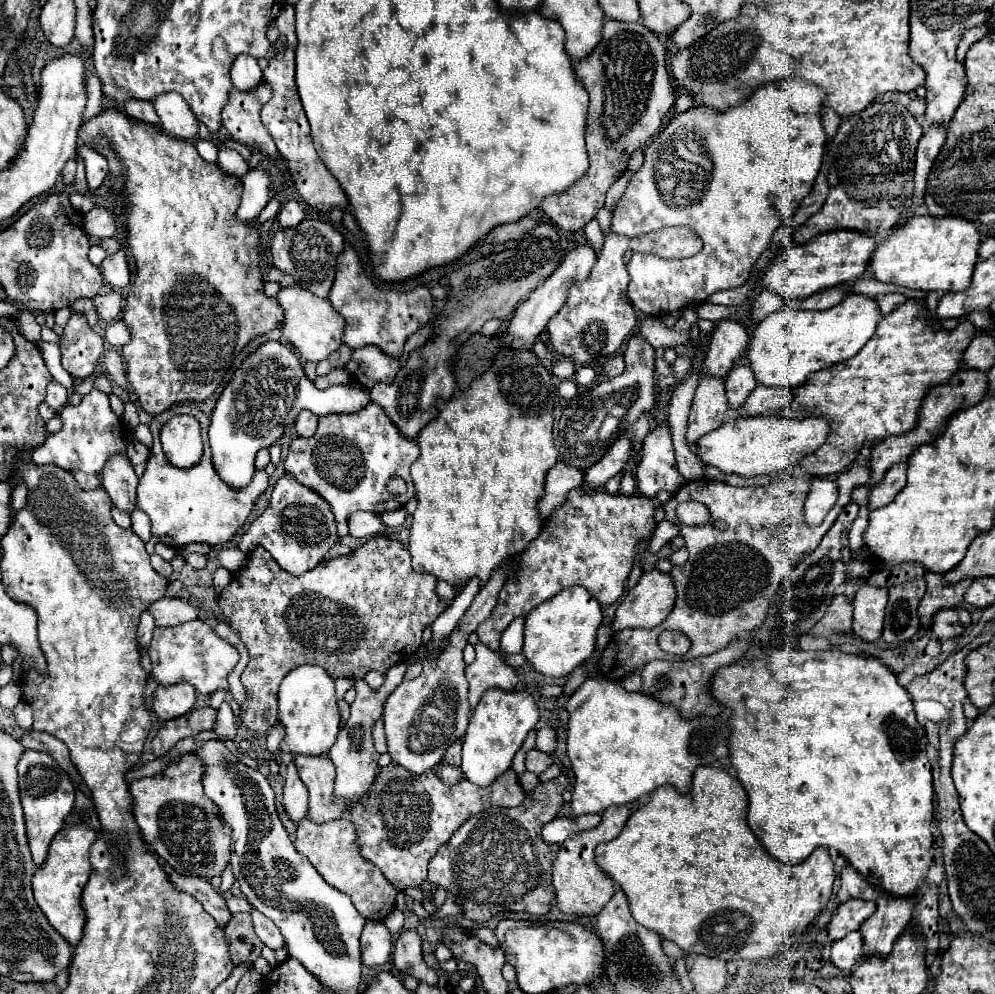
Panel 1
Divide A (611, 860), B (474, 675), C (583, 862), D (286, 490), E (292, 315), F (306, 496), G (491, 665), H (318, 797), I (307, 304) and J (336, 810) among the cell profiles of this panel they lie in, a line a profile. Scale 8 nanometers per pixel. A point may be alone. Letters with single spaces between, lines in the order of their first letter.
A
B G
C
D F
E I
H J

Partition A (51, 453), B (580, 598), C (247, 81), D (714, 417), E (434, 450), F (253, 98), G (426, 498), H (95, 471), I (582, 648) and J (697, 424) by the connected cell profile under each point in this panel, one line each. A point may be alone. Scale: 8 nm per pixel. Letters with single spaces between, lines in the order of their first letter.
A H
B I
C
D J
E G
F

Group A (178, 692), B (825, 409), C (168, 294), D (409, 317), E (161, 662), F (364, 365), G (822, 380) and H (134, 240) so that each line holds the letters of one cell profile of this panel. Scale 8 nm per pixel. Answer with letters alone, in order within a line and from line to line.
A
B G
C H
D
E
F

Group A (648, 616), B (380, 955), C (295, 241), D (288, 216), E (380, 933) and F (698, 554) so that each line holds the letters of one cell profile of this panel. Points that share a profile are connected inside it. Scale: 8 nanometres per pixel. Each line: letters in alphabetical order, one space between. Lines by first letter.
A
B E
C
D
F

